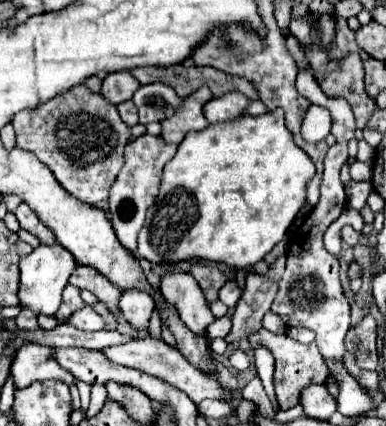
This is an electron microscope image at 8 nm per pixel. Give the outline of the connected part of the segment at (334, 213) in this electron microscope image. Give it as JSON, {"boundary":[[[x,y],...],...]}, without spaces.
{"boundary":[[[310,68],[300,72],[296,78],[296,88],[302,96],[306,96],[312,104],[324,106],[332,114],[332,136],[336,138],[336,144],[328,150],[324,158],[324,176],[322,176],[322,188],[320,188],[320,202],[312,210],[312,214],[306,218],[306,222],[300,226],[300,230],[292,236],[292,244],[288,250],[286,260],[286,272],[280,280],[280,290],[272,302],[272,312],[276,312],[286,326],[304,326],[314,330],[316,344],[320,354],[326,360],[338,360],[344,362],[344,336],[350,328],[350,300],[346,298],[340,278],[338,278],[338,258],[328,254],[322,244],[322,236],[326,228],[342,214],[346,208],[346,194],[344,184],[340,180],[340,168],[348,160],[348,142],[354,138],[356,122],[350,104],[344,98],[330,98],[322,92],[318,82],[314,80]]]}

